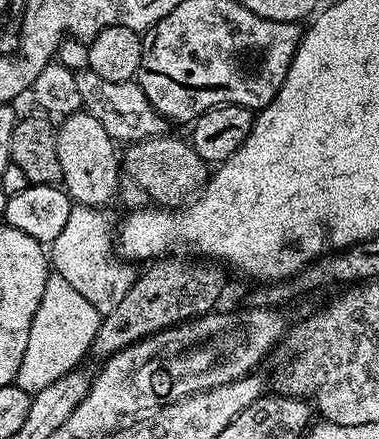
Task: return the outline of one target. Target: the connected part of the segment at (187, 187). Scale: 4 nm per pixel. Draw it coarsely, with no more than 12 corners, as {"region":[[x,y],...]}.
{"region":[[173,134],[128,143],[121,164],[148,201],[178,208],[208,161]]}

